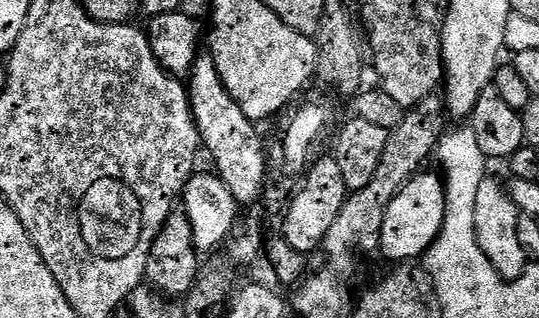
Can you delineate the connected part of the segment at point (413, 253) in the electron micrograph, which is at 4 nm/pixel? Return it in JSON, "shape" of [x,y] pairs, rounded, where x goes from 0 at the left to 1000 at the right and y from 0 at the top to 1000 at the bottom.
{"shape":[[[779,541],[750,588],[720,642],[720,667],[712,679],[709,720],[709,770],[705,799],[725,811],[731,830],[761,830],[781,814],[798,770],[813,748],[816,717],[824,704],[824,654],[827,651],[827,588],[811,544]]]}

